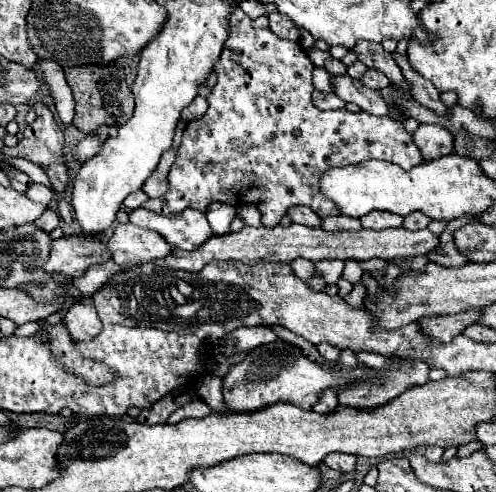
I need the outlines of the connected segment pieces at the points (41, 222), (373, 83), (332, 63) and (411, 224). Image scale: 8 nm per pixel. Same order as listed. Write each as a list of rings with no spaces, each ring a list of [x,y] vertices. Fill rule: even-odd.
[[[47,209],[47,211],[35,221],[35,227],[37,227],[37,229],[43,229],[43,231],[47,231],[47,233],[51,233],[55,227],[59,227],[59,215],[57,215],[55,211]]]
[[[367,69],[365,75],[361,77],[361,81],[363,81],[363,85],[367,85],[371,89],[381,89],[381,87],[389,85],[389,79],[379,69]]]
[[[330,58],[325,61],[324,68],[333,76],[347,74],[347,67],[340,60]]]
[[[411,213],[411,215],[405,217],[403,227],[405,227],[405,229],[411,229],[411,231],[417,231],[417,229],[427,227],[429,221],[431,221],[431,219],[429,219],[425,213]]]

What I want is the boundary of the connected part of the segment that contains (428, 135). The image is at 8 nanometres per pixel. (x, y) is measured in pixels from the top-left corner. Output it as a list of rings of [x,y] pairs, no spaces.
[[[419,125],[413,133],[413,141],[421,149],[425,161],[439,159],[453,151],[453,137],[447,129],[439,125]]]

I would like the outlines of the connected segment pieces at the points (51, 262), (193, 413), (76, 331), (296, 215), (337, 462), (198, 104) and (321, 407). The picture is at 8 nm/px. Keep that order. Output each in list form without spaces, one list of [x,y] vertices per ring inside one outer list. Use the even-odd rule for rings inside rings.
[[[61,237],[51,241],[51,253],[43,265],[45,273],[81,277],[91,265],[109,261],[107,247],[95,237]]]
[[[191,399],[189,403],[183,403],[179,409],[175,409],[167,419],[167,423],[179,423],[187,417],[205,417],[209,413],[211,413],[211,407],[203,399]]]
[[[79,303],[71,305],[65,313],[65,325],[69,329],[71,339],[75,341],[87,341],[93,339],[101,331],[101,321],[95,313],[93,303]]]
[[[291,207],[287,211],[287,215],[291,217],[293,223],[301,223],[301,225],[319,225],[321,219],[317,217],[317,213],[313,209],[307,209],[307,207]]]
[[[331,453],[327,457],[327,465],[331,469],[337,469],[341,473],[351,473],[355,471],[355,463],[357,463],[357,457],[355,455],[347,455],[347,453]]]
[[[197,97],[195,101],[191,101],[191,105],[187,107],[187,109],[183,109],[183,113],[181,113],[181,121],[191,121],[191,119],[197,119],[197,117],[201,117],[203,113],[207,111],[207,101],[203,99],[203,97]]]
[[[325,391],[321,395],[321,399],[313,405],[313,411],[315,413],[321,413],[321,415],[327,415],[327,413],[333,413],[337,409],[337,393],[333,391]]]

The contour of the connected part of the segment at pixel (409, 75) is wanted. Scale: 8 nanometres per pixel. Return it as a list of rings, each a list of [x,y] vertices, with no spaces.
[[[397,51],[391,53],[391,57],[395,59],[395,63],[401,67],[403,75],[405,75],[405,81],[409,83],[409,91],[411,91],[411,97],[415,101],[419,101],[421,105],[433,109],[435,113],[443,115],[447,113],[447,107],[439,101],[439,91],[431,85],[431,81],[427,81],[425,77],[421,77],[419,73],[415,73],[415,69],[411,67],[407,55],[399,55]]]

